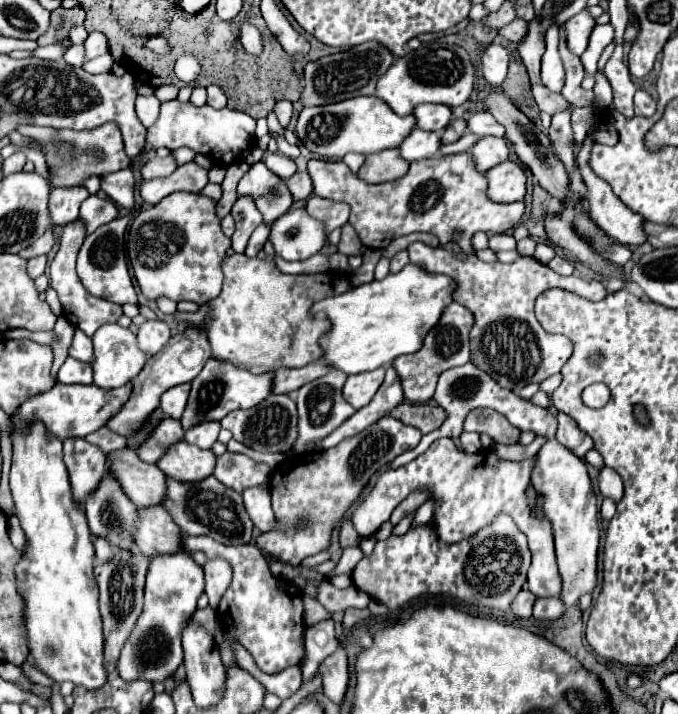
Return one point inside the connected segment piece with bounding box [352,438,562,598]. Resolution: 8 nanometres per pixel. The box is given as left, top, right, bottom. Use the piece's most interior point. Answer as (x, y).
(471, 490)

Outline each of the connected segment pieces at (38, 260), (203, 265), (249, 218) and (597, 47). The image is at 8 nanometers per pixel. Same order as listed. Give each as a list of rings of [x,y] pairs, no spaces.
[[[46,254],[30,258],[30,260],[28,260],[28,276],[30,276],[30,278],[38,278],[40,274],[44,274],[46,262],[48,262],[48,256],[46,256]]]
[[[176,192],[136,214],[126,230],[128,230],[130,266],[140,286],[140,292],[144,294],[146,300],[154,302],[156,298],[166,296],[174,302],[190,300],[202,304],[220,294],[222,290],[220,262],[226,256],[226,250],[230,248],[230,240],[220,230],[220,218],[216,216],[216,200],[194,192]]]
[[[238,196],[236,204],[232,206],[232,218],[236,222],[236,230],[232,234],[232,250],[244,252],[250,234],[258,224],[262,224],[262,214],[254,206],[254,198],[250,196]]]
[[[596,24],[592,34],[590,34],[590,42],[588,42],[588,48],[586,52],[580,56],[582,58],[582,64],[586,68],[588,74],[594,74],[598,68],[596,68],[596,62],[602,54],[602,50],[614,40],[614,28],[610,24]]]

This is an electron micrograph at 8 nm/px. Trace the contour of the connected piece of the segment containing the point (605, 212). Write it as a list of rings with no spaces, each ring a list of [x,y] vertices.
[[[586,136],[584,142],[582,142],[580,152],[576,154],[576,166],[578,166],[580,174],[582,174],[582,180],[584,180],[586,188],[588,188],[588,192],[586,192],[586,200],[588,200],[590,218],[592,218],[592,222],[594,222],[596,226],[600,226],[608,236],[612,236],[612,238],[614,238],[616,242],[620,242],[620,244],[626,244],[626,246],[638,246],[638,244],[644,244],[644,242],[646,242],[646,234],[644,234],[644,228],[642,228],[644,218],[642,218],[640,214],[632,212],[626,204],[622,204],[622,202],[616,198],[616,194],[612,192],[610,184],[604,182],[602,178],[598,178],[598,176],[590,170],[588,160],[590,160],[590,152],[592,152],[592,146],[594,146],[594,144],[596,144],[596,140],[590,138],[590,136]]]

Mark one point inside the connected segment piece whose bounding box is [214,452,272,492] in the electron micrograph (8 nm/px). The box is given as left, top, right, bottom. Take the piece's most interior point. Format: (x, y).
(233, 470)

